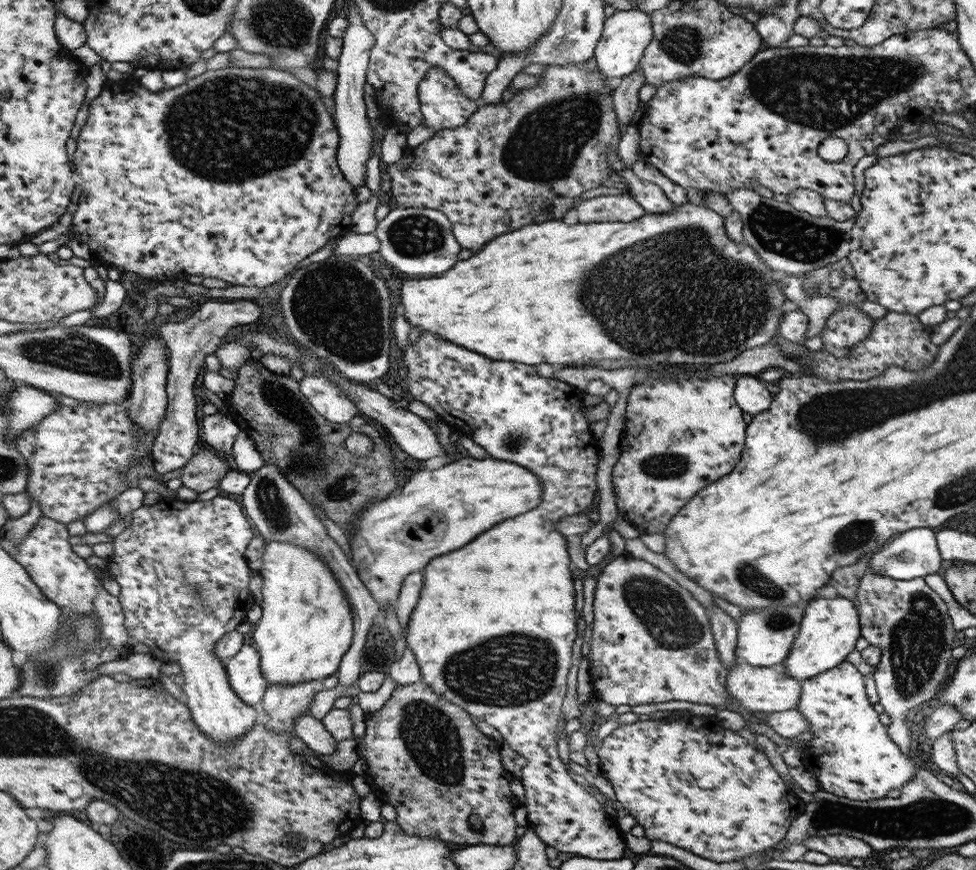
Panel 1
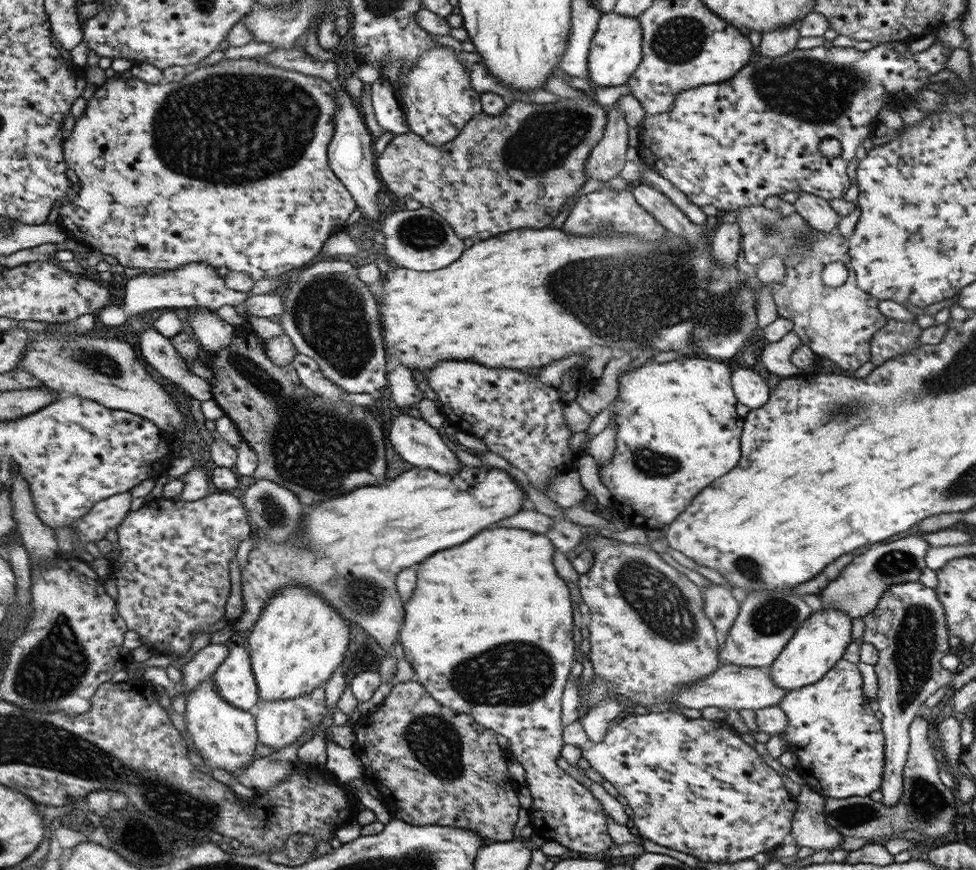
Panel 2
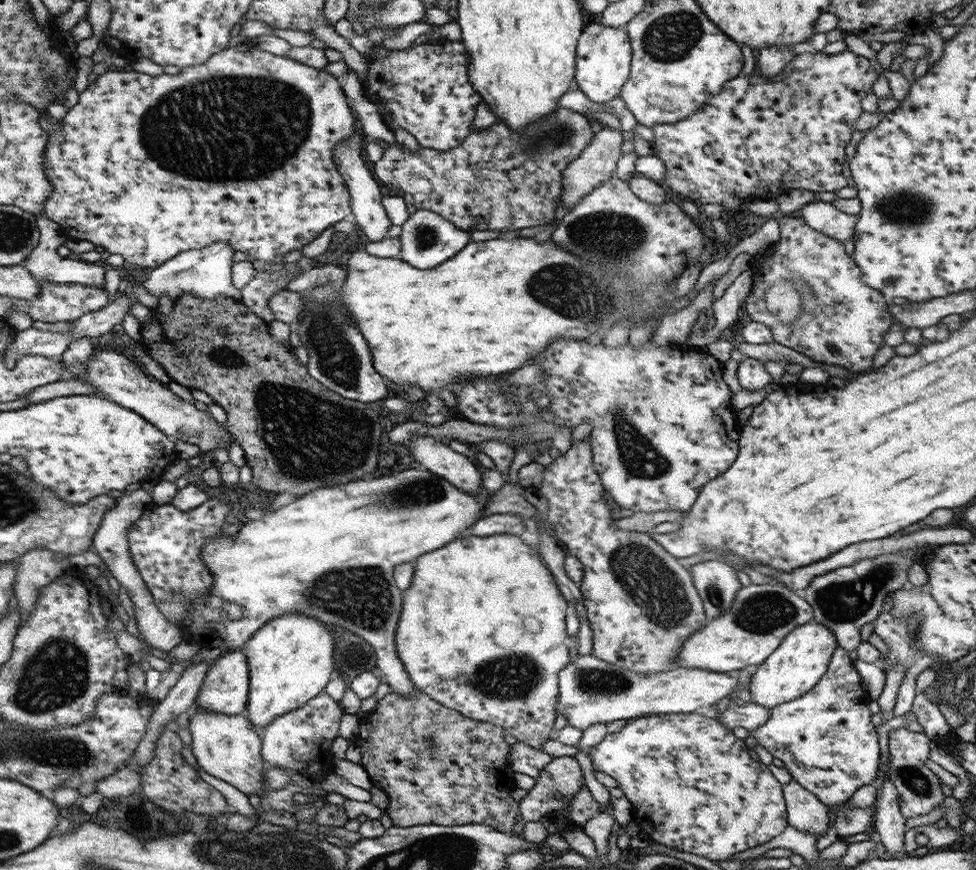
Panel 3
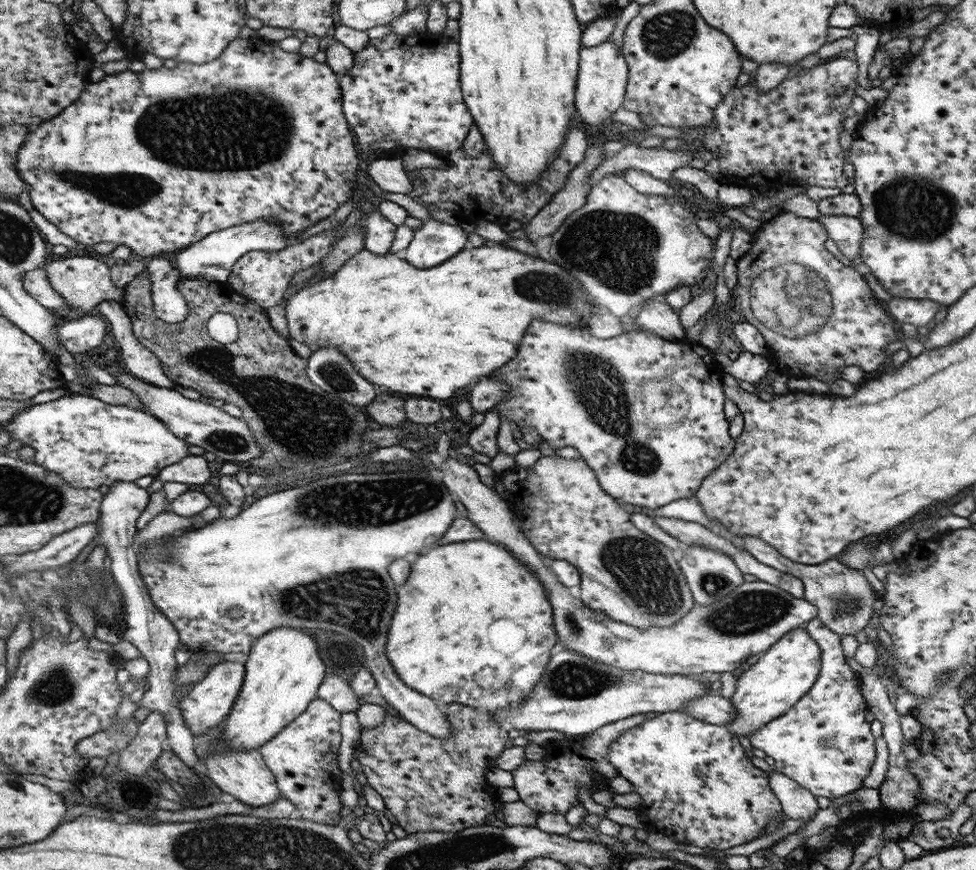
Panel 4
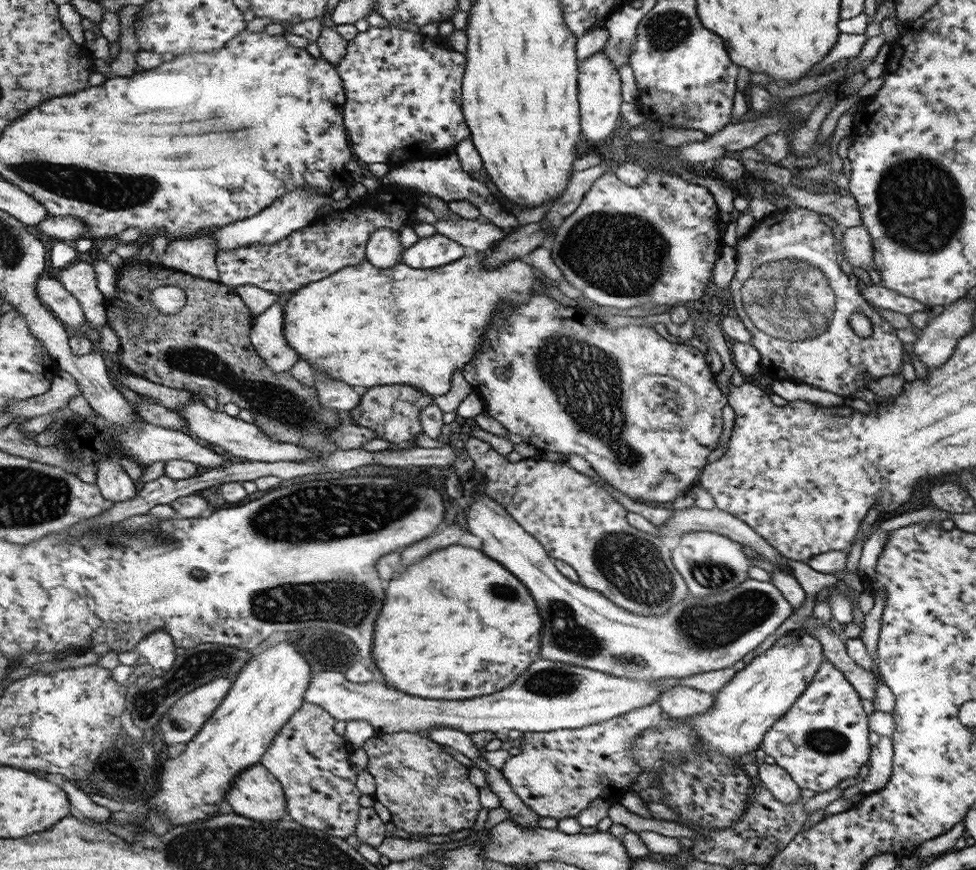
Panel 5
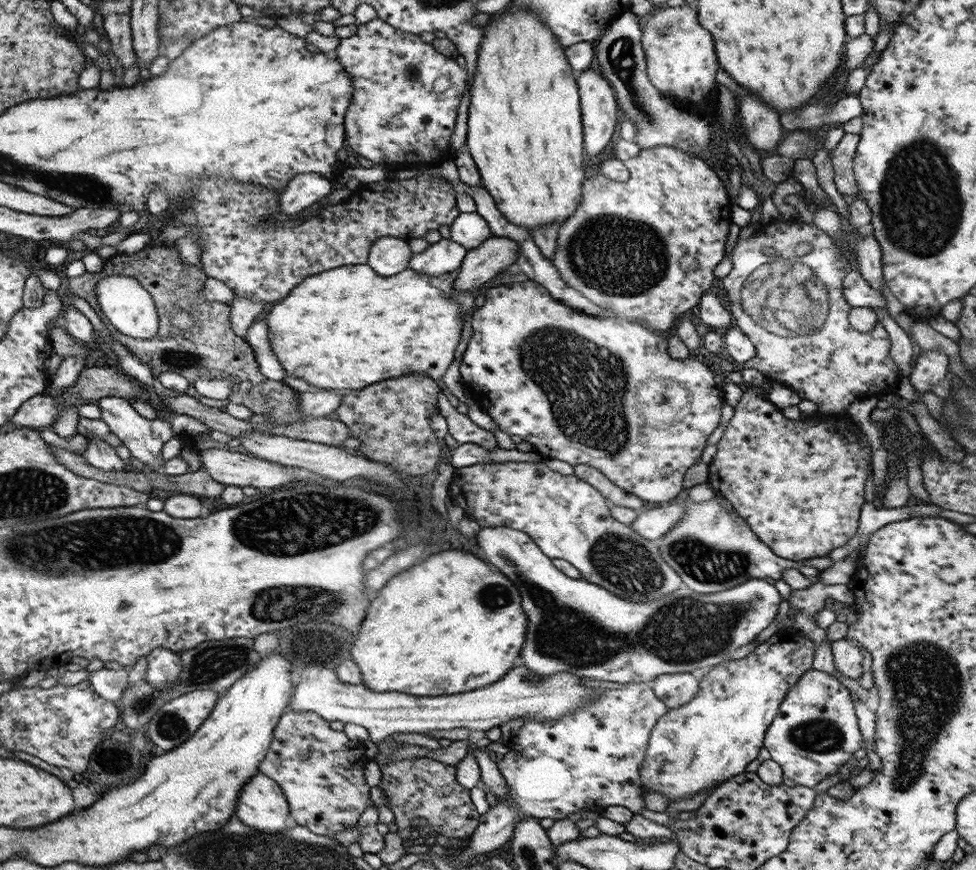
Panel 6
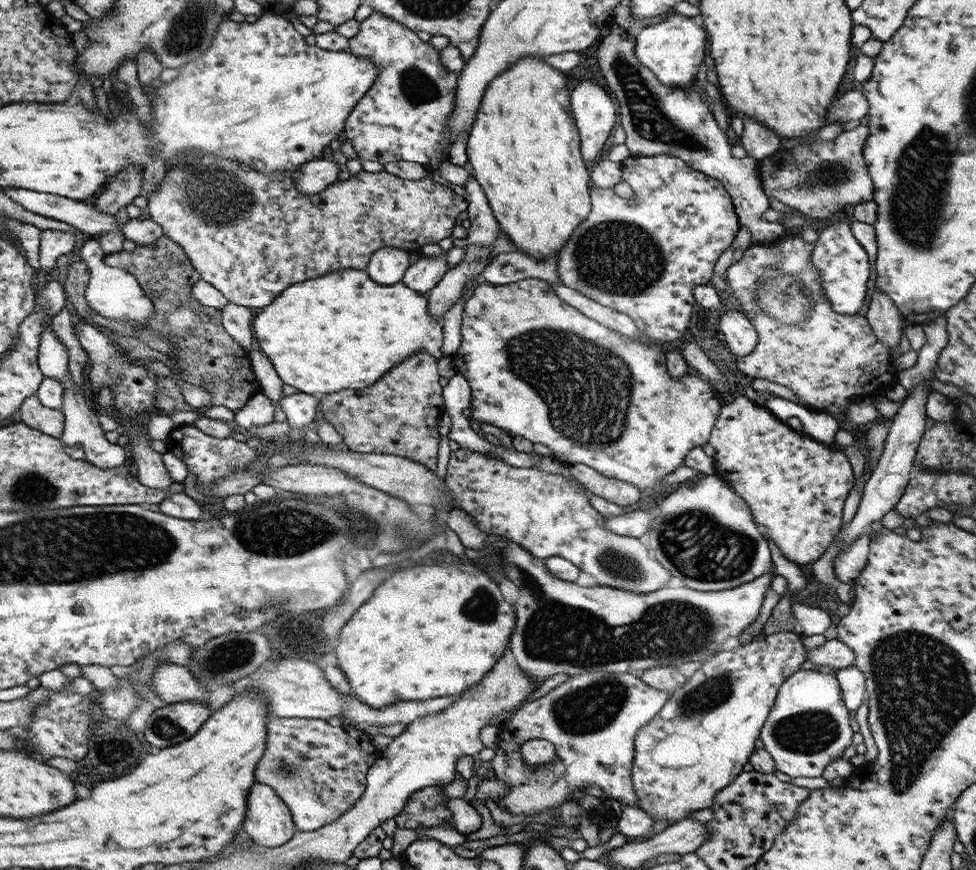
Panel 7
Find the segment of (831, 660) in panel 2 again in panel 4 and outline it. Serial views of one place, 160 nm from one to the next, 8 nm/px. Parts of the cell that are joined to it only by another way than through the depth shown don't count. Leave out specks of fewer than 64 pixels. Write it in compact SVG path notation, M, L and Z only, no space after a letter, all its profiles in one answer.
M804 627L782 636L755 666L744 667L738 673L736 689L730 699L737 710L737 717L726 724L729 731L738 738L749 737L751 732L768 724L768 721L782 716L814 687L821 671L821 657L821 649Z

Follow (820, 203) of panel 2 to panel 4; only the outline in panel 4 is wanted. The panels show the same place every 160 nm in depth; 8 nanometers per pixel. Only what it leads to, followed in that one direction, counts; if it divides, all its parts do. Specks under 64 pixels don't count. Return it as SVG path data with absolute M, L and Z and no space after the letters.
M821 215L817 221L827 230L830 245L847 262L860 254L863 226L859 217Z

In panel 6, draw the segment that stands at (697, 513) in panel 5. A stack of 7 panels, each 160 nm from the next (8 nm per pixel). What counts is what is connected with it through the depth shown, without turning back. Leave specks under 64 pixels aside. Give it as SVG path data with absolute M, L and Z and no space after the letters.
M684 502L664 504L657 508L647 509L639 514L639 517L631 524L631 527L643 537L651 541L666 536L671 528L683 519L687 506Z

